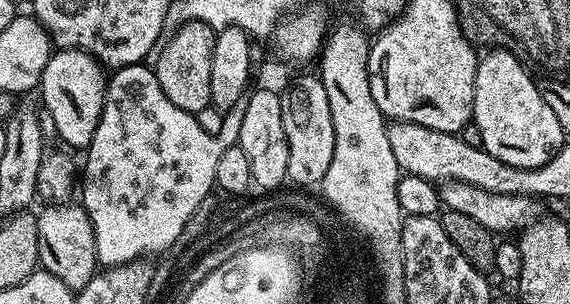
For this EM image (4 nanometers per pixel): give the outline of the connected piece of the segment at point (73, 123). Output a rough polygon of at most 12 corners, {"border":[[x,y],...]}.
{"border":[[84,50],[45,66],[43,106],[61,141],[91,145],[108,75]]}

